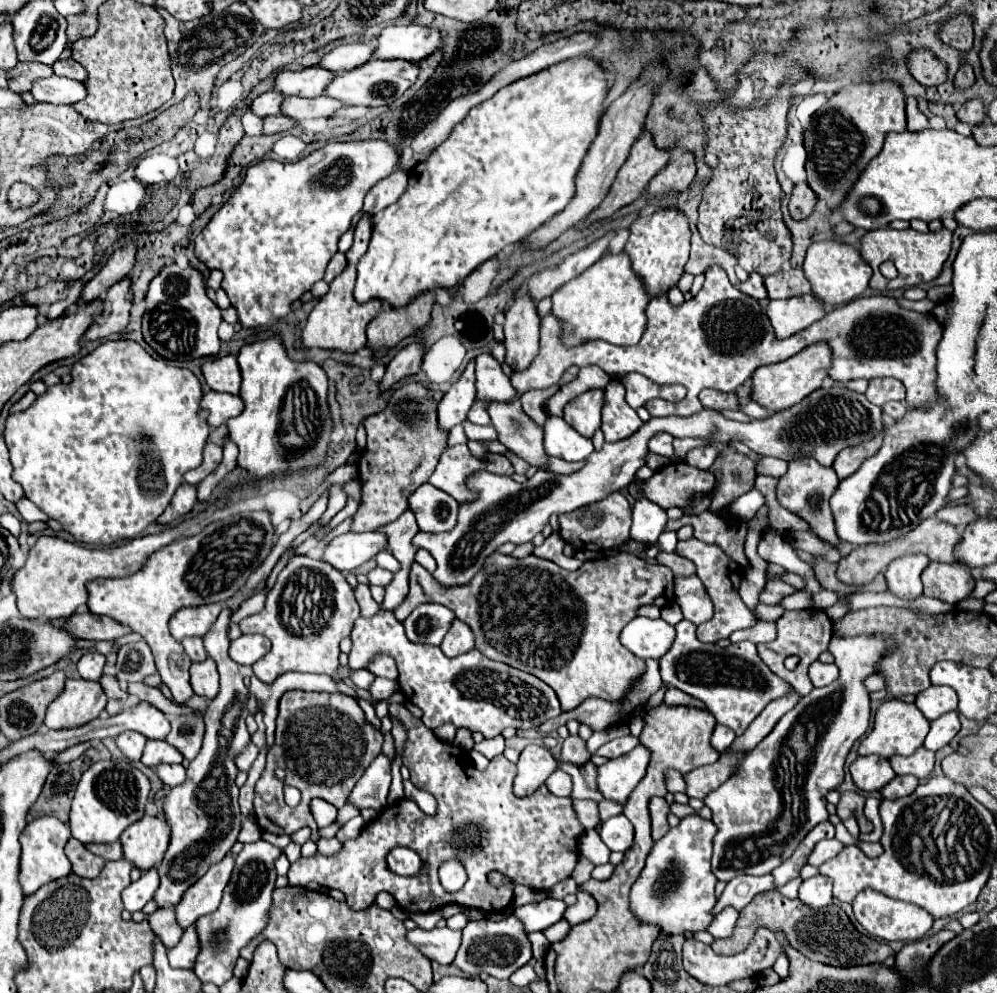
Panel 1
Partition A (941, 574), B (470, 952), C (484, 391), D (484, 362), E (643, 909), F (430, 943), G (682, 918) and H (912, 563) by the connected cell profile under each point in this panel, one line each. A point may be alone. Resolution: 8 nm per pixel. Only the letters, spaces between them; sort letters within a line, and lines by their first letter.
A
B
C D
E G
F
H

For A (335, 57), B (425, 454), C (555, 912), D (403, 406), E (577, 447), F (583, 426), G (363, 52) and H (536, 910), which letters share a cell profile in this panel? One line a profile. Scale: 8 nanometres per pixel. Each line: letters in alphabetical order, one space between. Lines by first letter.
A G
B D
C H
E
F

